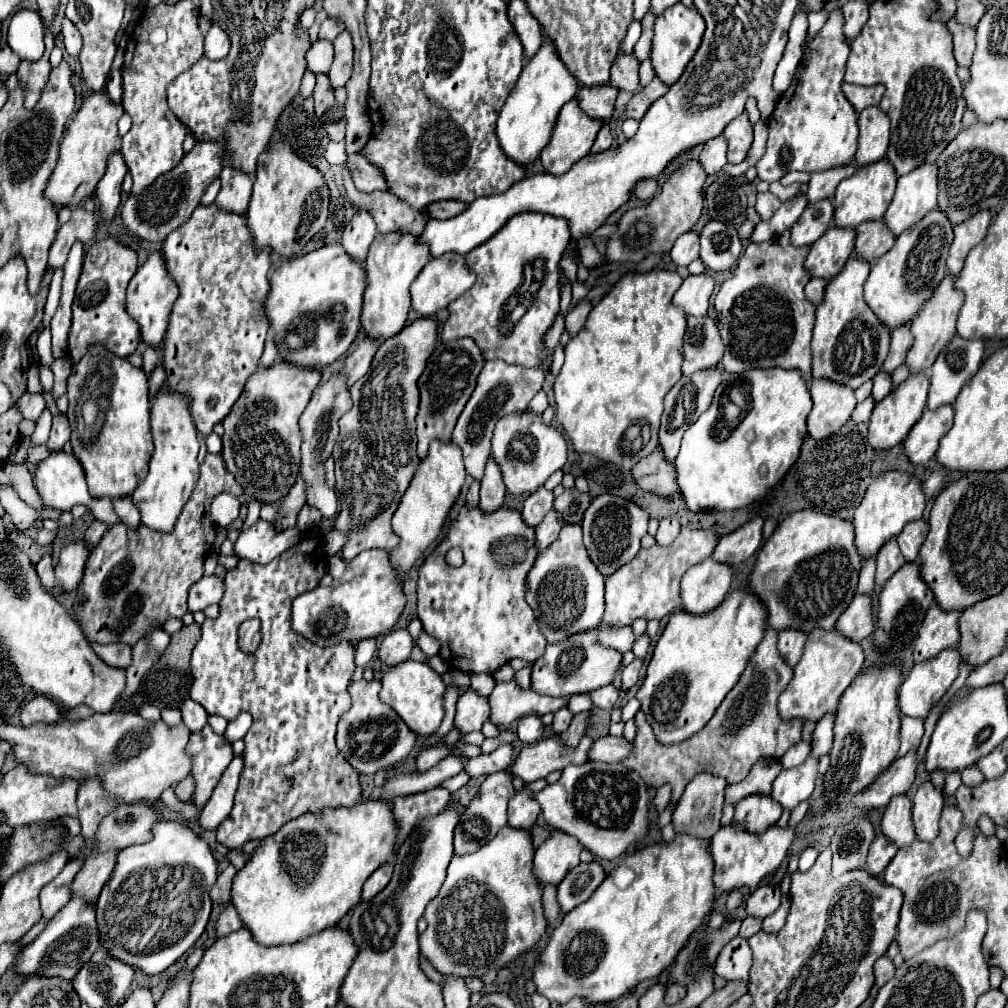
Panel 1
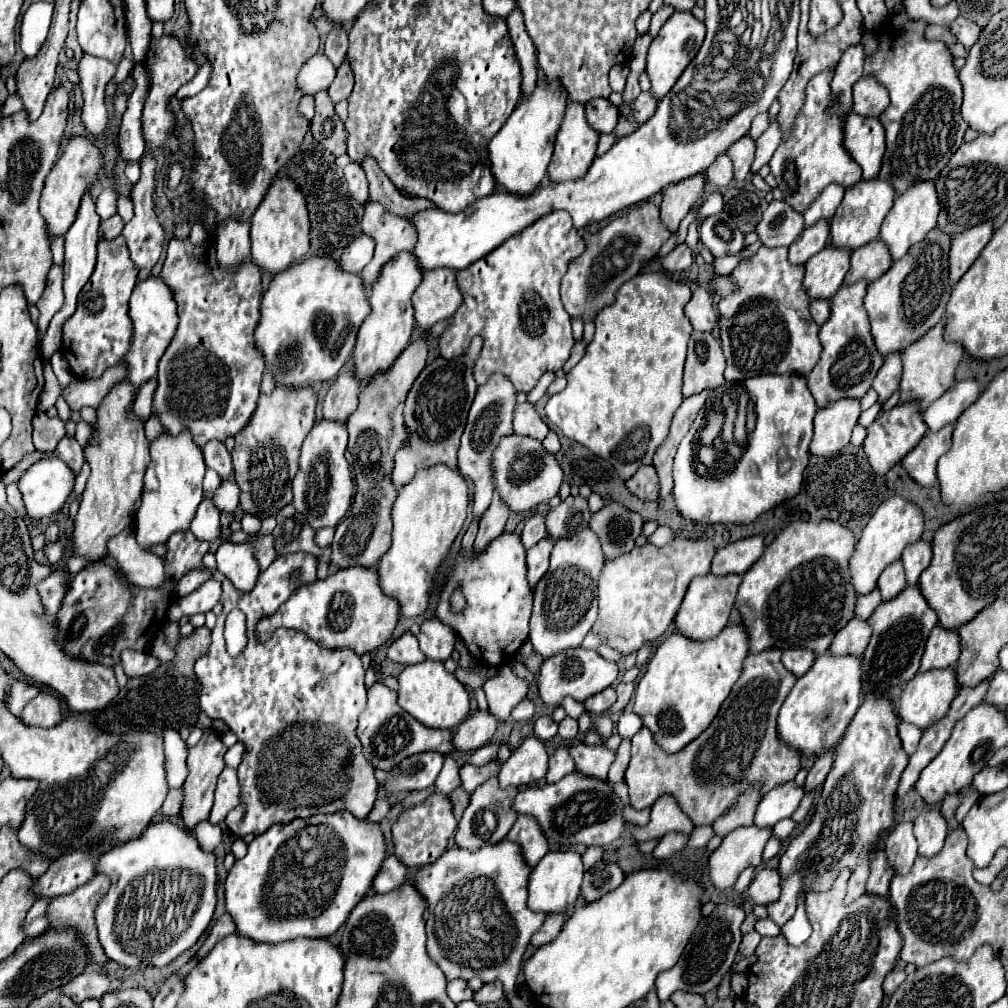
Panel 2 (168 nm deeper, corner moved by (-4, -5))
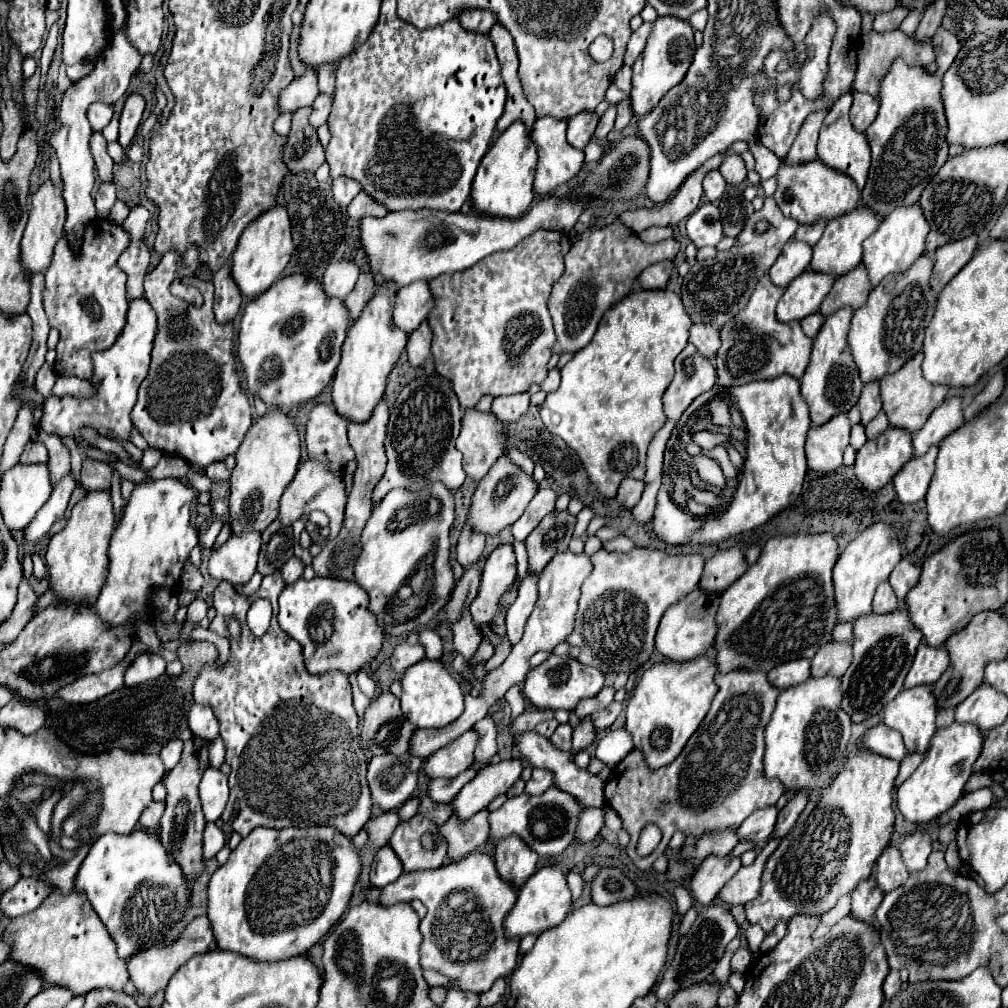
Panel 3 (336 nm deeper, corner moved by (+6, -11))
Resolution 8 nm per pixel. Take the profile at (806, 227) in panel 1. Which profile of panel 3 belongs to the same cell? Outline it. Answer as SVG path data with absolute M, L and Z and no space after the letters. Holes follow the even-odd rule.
M789 240L769 270L771 282L781 288L789 286L793 278L797 278L807 270L809 260L811 260L811 246L797 240Z

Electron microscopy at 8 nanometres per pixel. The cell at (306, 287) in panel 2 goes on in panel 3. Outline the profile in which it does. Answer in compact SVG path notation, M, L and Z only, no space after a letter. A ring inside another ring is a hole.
M299 274L277 280L267 292L247 304L239 326L237 356L243 364L249 392L261 398L267 406L281 410L293 410L299 404L313 400L323 392L323 388L331 382L335 374L347 328L347 308L343 308L341 300L327 298L317 280L307 280L307 276Z

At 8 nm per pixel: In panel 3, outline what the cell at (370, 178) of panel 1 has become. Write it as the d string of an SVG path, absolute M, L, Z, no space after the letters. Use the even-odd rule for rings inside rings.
M335 178L333 180L333 198L341 208L347 208L347 204L361 192L359 184L351 178Z

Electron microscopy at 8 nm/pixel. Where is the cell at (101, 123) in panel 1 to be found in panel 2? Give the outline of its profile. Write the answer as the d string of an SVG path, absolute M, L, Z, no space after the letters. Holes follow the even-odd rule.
M73 136L69 138L61 158L49 172L45 180L45 188L41 194L41 216L47 220L47 230L51 236L65 234L69 226L75 222L75 214L79 208L81 198L93 190L99 182L99 170L101 170L101 150L97 148L93 138L87 136Z

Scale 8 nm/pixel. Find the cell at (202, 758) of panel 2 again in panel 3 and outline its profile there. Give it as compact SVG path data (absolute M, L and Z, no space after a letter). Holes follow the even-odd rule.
M191 738L185 742L183 754L179 764L169 770L163 776L163 786L167 788L167 806L159 822L159 840L171 854L173 862L177 862L183 870L183 876L189 884L193 884L205 870L205 860L203 860L203 830L205 830L205 816L201 810L197 786L201 782L203 772L209 768L209 758L207 758L209 742L203 738Z

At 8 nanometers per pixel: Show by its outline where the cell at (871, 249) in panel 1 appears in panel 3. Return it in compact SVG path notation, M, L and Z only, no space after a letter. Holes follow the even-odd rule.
M859 264L859 268L847 272L847 276L841 276L835 280L819 312L827 318L845 306L851 310L857 310L865 306L869 292L871 292L871 284L867 280L867 272L863 272L863 264Z

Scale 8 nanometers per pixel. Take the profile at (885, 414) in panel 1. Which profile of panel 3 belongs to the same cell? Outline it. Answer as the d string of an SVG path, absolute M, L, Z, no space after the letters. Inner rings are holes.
M887 428L877 440L865 442L857 452L855 476L867 490L879 490L913 458L911 434L901 428Z

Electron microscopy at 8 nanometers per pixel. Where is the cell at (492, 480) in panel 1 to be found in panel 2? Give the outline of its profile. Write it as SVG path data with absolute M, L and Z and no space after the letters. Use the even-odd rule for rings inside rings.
M495 492L491 506L487 508L487 512L483 514L483 518L479 522L479 532L475 538L475 550L477 552L481 552L493 538L497 538L503 532L507 516L509 516L509 508L501 500L501 496Z

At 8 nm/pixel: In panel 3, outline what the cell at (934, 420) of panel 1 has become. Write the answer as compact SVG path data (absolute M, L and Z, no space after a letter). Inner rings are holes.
M931 448L927 456L909 460L903 466L903 470L893 478L897 498L903 504L915 504L925 498L931 476L935 472L935 458L937 458L937 448Z

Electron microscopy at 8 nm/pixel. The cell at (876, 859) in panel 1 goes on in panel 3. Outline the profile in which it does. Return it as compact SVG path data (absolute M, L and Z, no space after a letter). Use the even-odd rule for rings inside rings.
M871 876L863 882L859 882L859 886L851 892L851 900L853 900L851 916L861 922L873 924L875 910L879 908L881 900L883 900L883 892L879 892L879 888L875 886L875 878Z

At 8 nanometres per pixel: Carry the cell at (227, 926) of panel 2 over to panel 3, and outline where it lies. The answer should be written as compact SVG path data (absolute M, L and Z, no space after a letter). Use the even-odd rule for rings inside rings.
M197 916L195 920L191 920L185 930L179 934L179 938L171 944L153 944L145 950L139 950L131 956L129 960L129 968L131 968L131 982L137 986L139 994L145 996L155 996L159 990L165 990L167 982L171 980L171 976L177 972L177 968L181 968L191 956L195 954L203 954L207 950L213 948L213 930L209 926L207 916Z

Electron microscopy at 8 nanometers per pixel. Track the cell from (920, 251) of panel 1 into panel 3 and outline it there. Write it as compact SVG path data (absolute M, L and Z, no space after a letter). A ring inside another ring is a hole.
M927 254L921 256L911 270L899 276L889 276L887 282L883 280L879 288L873 288L867 304L853 314L847 342L863 382L875 382L897 372L921 350L925 328L935 312L935 294L929 286L931 268L933 260Z

